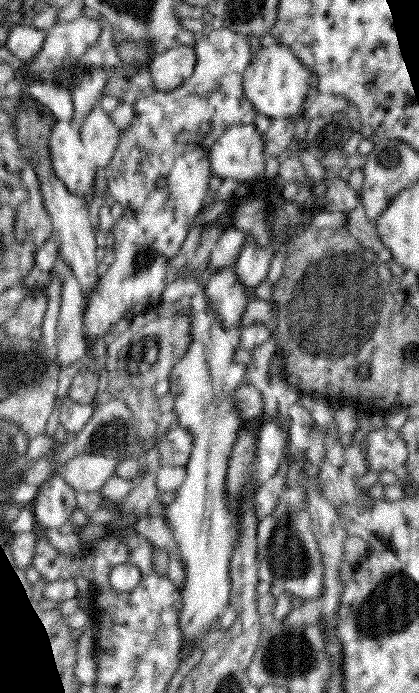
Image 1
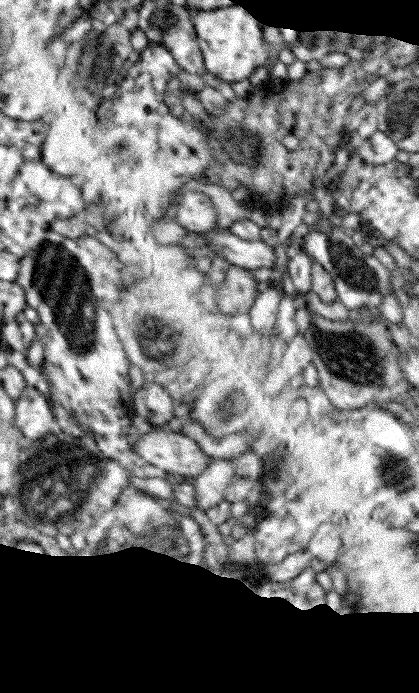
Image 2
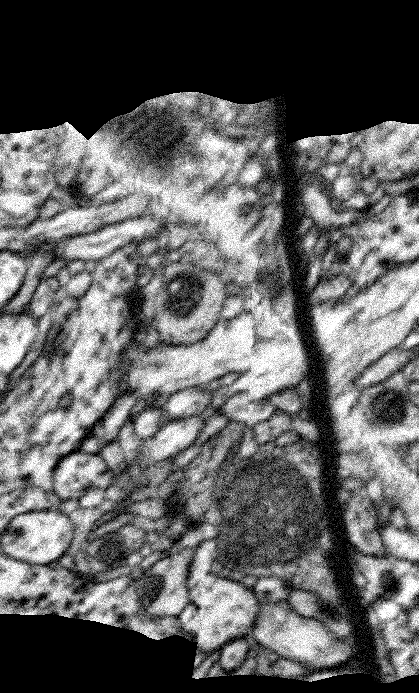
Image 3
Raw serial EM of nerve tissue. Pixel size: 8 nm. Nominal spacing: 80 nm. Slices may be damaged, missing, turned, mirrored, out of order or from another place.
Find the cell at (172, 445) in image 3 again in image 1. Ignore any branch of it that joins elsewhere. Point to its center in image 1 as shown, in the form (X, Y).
(254, 263)

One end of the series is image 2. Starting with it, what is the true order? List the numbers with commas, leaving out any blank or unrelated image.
2, 1, 3

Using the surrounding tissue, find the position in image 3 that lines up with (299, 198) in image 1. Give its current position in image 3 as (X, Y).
(152, 498)

